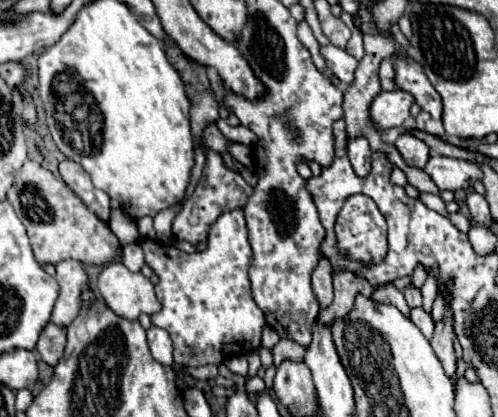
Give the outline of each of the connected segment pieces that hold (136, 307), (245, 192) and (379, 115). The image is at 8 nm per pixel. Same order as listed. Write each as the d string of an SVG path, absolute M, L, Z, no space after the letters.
M110 262L102 268L98 292L118 316L128 320L136 320L140 314L154 314L162 308L152 282L140 272L130 272L122 262Z
M208 150L202 178L200 178L194 194L184 202L182 210L174 218L174 226L172 226L174 236L178 240L186 240L186 242L192 242L192 244L198 244L198 242L206 240L208 230L216 222L216 218L220 214L228 212L228 210L242 208L248 202L250 194L252 194L252 186L238 172L226 168L226 164L224 164L224 160L222 160L222 156L218 152Z
M380 92L370 104L370 122L378 132L386 132L390 128L400 128L402 122L410 116L410 106L414 98L408 92Z

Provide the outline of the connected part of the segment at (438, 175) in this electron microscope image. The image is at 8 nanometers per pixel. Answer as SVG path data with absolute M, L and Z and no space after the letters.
M432 156L424 166L424 172L432 178L440 192L456 192L458 188L468 188L476 180L482 180L482 170L474 162L454 160L446 156Z

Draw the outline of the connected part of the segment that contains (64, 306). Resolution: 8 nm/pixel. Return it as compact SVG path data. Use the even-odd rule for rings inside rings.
M62 260L56 264L56 280L60 284L60 296L52 310L52 322L66 328L82 310L80 294L88 286L88 276L78 260Z

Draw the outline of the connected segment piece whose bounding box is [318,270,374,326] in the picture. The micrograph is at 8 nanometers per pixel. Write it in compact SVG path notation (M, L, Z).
M350 270L334 272L334 302L318 314L318 320L322 324L330 326L334 318L346 316L352 310L354 296L358 292L364 294L364 296L372 296L374 294L374 286L368 284L368 280L356 276Z

